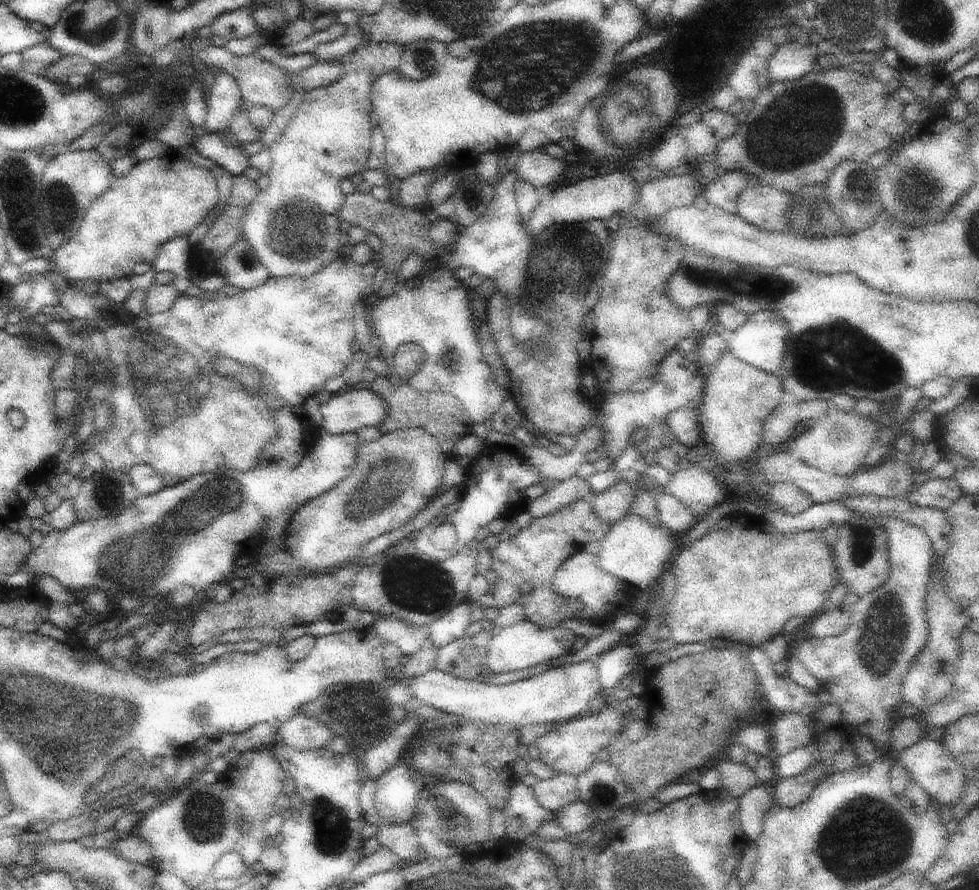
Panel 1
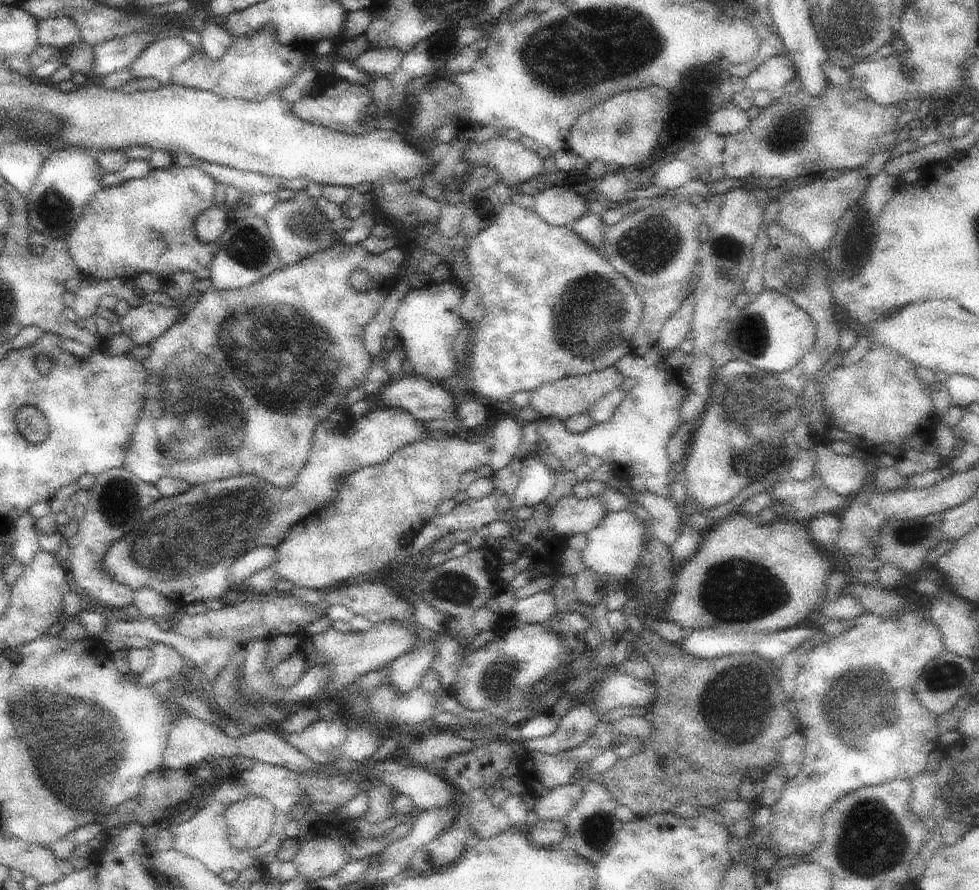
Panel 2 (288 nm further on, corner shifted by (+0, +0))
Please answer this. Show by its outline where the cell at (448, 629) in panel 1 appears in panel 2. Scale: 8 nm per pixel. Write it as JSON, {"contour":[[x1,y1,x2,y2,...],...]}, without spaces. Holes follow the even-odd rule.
{"contour":[[425,644,423,648,415,646,411,652,391,662,391,672,389,672,387,682,399,694,409,694,411,690,421,686,427,670,431,670,433,656,435,656,433,644]]}

